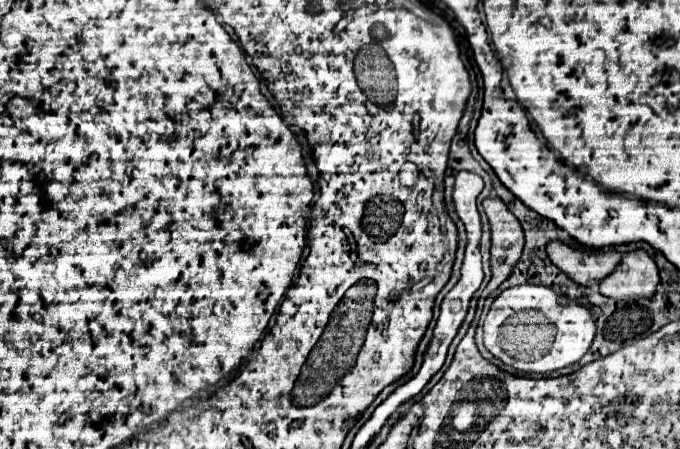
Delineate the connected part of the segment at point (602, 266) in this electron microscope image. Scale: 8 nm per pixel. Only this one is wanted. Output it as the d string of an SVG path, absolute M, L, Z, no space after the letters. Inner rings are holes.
M552 240L546 244L548 258L556 264L568 278L572 278L580 286L598 284L606 278L620 262L618 252L600 252L600 254L586 254L582 250L574 250L560 240Z

